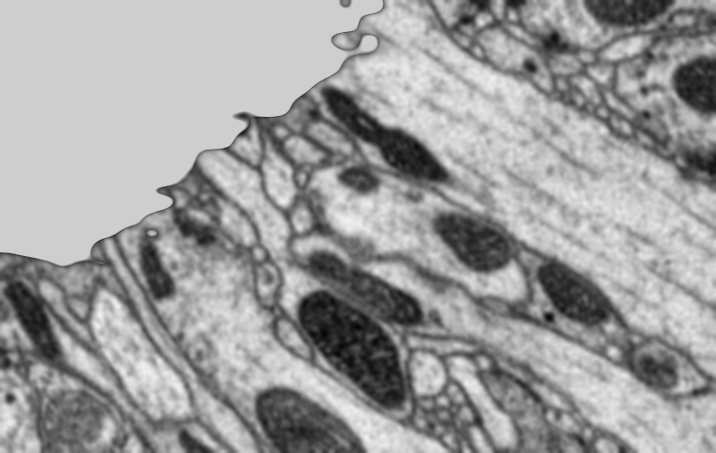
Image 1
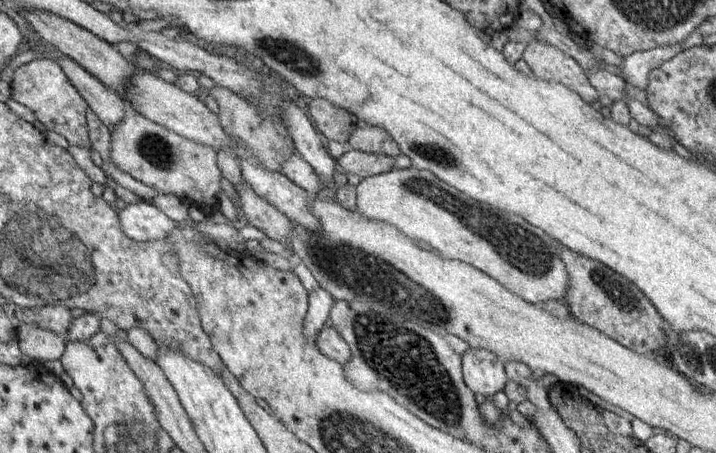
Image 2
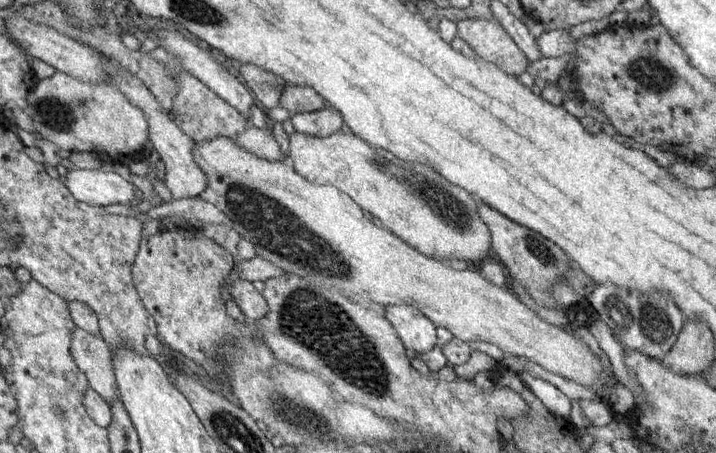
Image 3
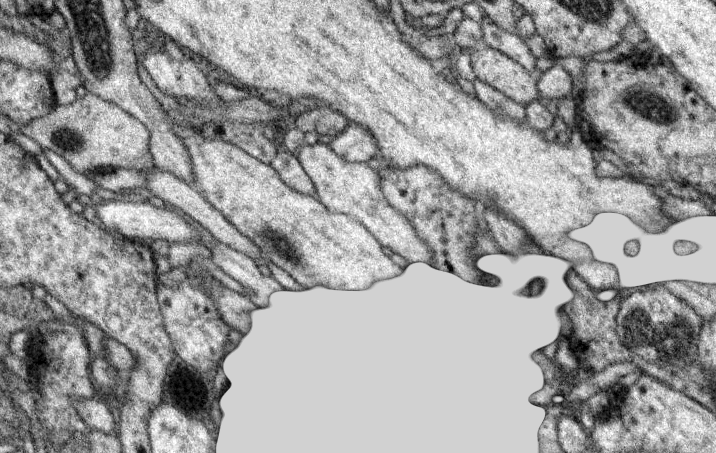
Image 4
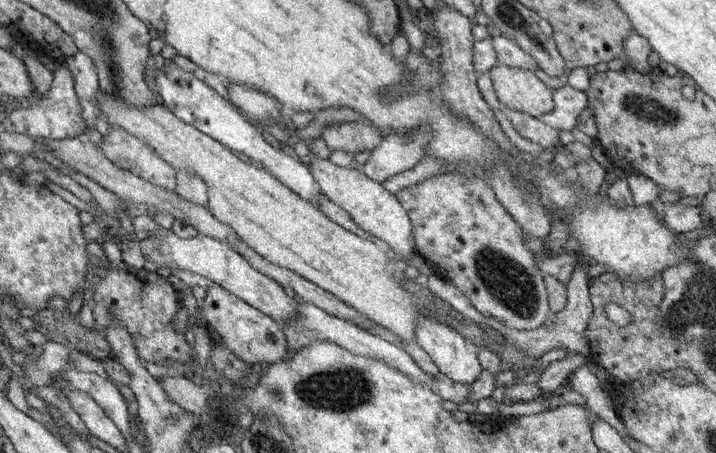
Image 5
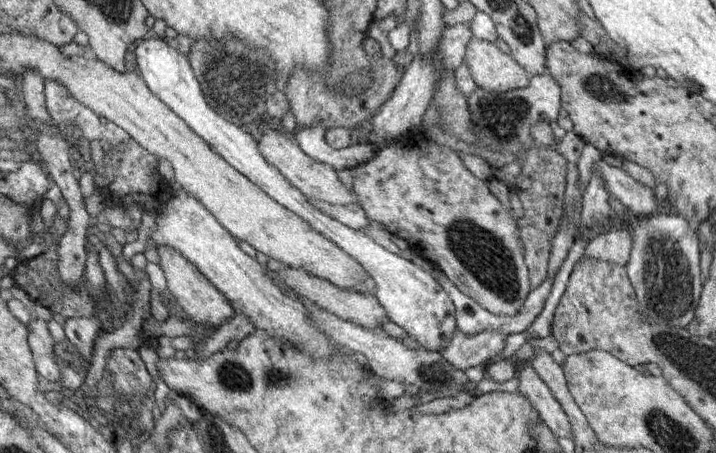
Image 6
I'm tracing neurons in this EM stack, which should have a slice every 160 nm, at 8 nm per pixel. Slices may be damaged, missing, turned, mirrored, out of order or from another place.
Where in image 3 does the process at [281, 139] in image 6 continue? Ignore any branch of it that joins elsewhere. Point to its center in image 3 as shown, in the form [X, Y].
[443, 221]

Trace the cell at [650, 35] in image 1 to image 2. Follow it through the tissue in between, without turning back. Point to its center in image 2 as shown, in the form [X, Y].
[636, 67]

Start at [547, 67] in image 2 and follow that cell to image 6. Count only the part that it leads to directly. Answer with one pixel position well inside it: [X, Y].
[490, 67]

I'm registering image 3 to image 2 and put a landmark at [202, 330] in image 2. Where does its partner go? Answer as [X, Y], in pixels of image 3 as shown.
[133, 290]

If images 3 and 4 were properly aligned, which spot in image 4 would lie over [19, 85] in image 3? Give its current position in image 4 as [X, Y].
[39, 108]

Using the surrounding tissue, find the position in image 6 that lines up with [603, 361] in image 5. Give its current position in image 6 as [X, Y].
[566, 350]

